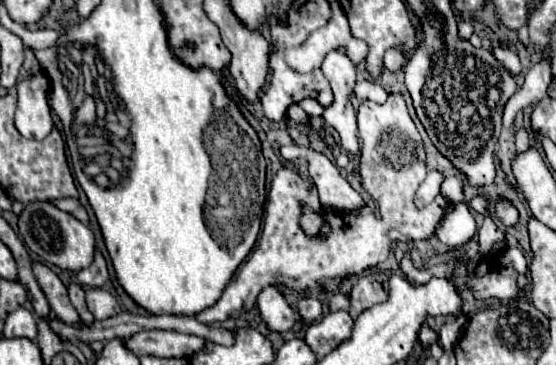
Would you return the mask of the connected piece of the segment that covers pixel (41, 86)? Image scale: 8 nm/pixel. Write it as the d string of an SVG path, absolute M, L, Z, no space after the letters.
M32 75L18 83L16 101L16 129L20 135L28 139L44 139L54 127L48 105L46 75Z

